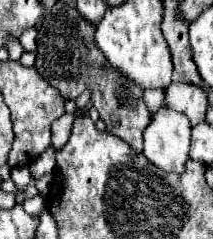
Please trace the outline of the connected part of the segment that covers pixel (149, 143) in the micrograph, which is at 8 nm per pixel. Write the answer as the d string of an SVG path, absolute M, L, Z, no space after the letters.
M161 107L145 129L143 155L163 171L183 173L185 163L189 161L189 139L189 119Z

